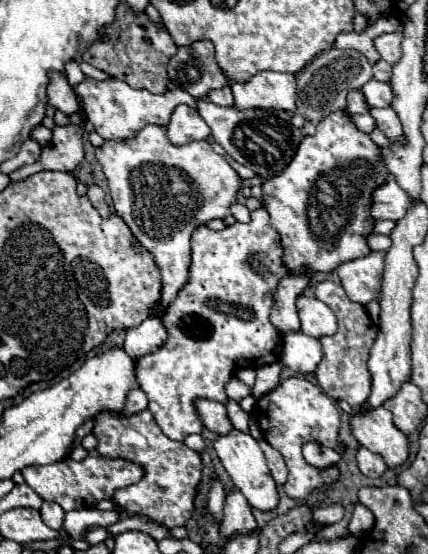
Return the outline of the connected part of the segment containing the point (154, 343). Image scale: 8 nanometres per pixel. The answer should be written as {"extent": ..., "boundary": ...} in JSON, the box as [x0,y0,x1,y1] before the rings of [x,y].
{"extent":[125,317,167,359],"boundary":[[[149,317],[141,325],[127,331],[125,353],[131,359],[139,359],[147,353],[157,351],[167,341],[167,329],[161,323],[161,317]]]}

